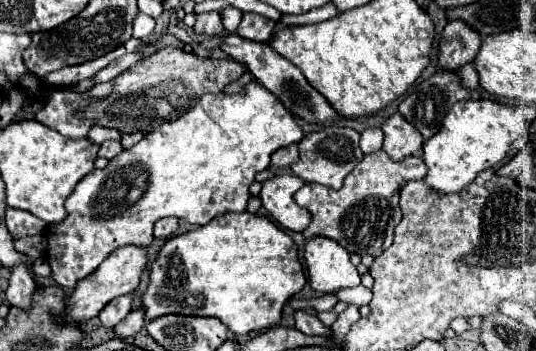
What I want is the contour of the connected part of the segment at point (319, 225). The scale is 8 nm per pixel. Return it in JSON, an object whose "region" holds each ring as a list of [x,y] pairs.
{"region":[[[385,151],[365,155],[357,167],[345,177],[339,191],[327,189],[317,183],[305,183],[297,193],[297,205],[309,209],[311,225],[303,231],[303,237],[329,237],[345,247],[349,253],[379,257],[391,243],[393,231],[401,221],[399,191],[413,179],[423,179],[427,165],[421,157],[405,157],[403,161],[391,161]]]}

